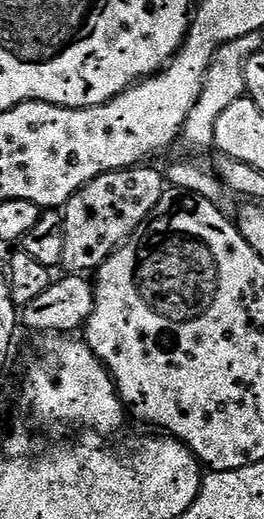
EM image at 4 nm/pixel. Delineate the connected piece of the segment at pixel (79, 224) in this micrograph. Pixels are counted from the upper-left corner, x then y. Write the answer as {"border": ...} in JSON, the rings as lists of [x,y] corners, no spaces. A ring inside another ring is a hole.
{"border":[[[152,164],[132,166],[129,170],[115,170],[106,172],[90,184],[86,184],[78,192],[70,196],[70,200],[62,208],[64,219],[62,220],[62,260],[60,266],[68,274],[87,275],[89,272],[99,270],[100,266],[112,253],[129,241],[151,218],[158,200],[162,200],[166,189],[165,175],[156,171]]]}

